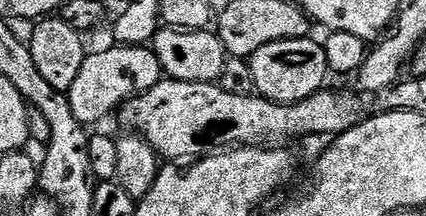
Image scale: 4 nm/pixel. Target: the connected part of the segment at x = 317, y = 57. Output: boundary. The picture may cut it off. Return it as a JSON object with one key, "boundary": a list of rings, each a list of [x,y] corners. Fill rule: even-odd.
{"boundary":[[[315,38],[301,40],[282,40],[269,42],[269,46],[261,46],[249,57],[253,70],[255,92],[278,104],[296,104],[309,98],[324,87],[329,79],[325,50],[322,43]]]}

